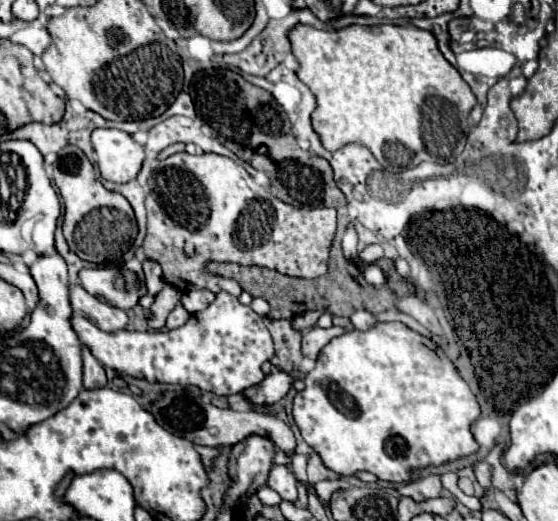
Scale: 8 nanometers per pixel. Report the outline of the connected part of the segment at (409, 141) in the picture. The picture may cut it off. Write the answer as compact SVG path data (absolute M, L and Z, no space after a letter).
M300 25L288 33L288 39L292 43L292 55L300 63L296 75L316 97L312 127L328 151L336 151L348 143L362 143L392 173L416 167L422 161L452 161L462 153L468 129L466 121L470 109L476 105L476 97L456 67L442 57L430 31L400 25L320 31Z

